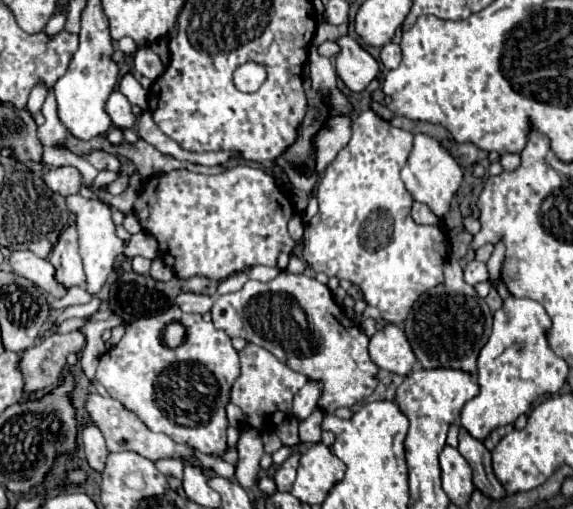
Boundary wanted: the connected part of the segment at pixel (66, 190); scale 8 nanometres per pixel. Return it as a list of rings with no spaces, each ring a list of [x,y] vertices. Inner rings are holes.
[[[60,166],[60,168],[50,168],[50,172],[44,176],[44,182],[48,184],[50,190],[62,196],[70,196],[80,192],[82,176],[74,166]]]

